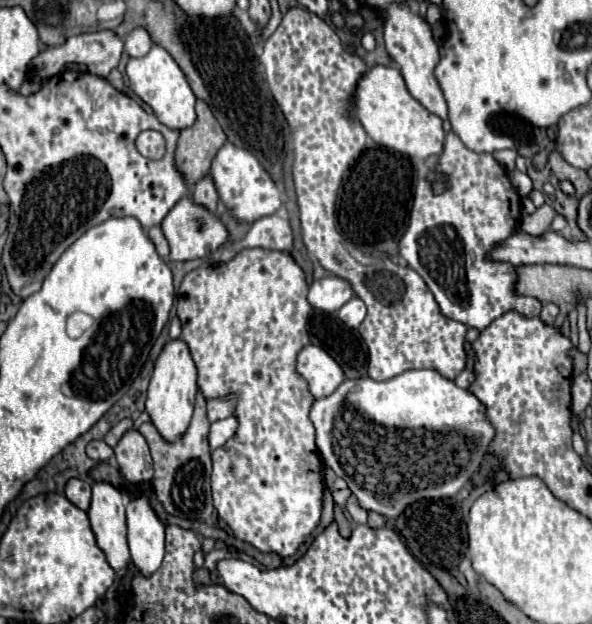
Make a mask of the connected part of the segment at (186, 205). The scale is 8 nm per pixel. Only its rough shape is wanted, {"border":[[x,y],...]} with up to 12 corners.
{"border":[[180,199],[160,227],[170,261],[208,259],[228,239],[220,219]]}

